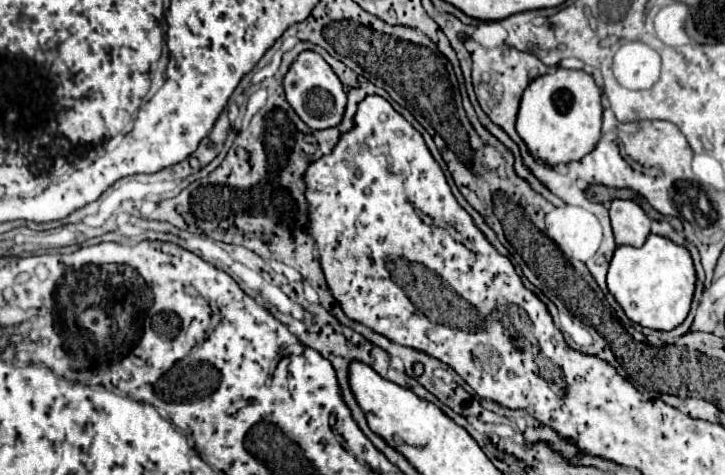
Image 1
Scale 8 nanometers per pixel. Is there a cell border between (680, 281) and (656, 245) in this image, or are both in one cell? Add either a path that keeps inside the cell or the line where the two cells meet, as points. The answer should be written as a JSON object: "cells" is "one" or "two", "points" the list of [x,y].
{"cells":"one","points":[[673,261]]}

